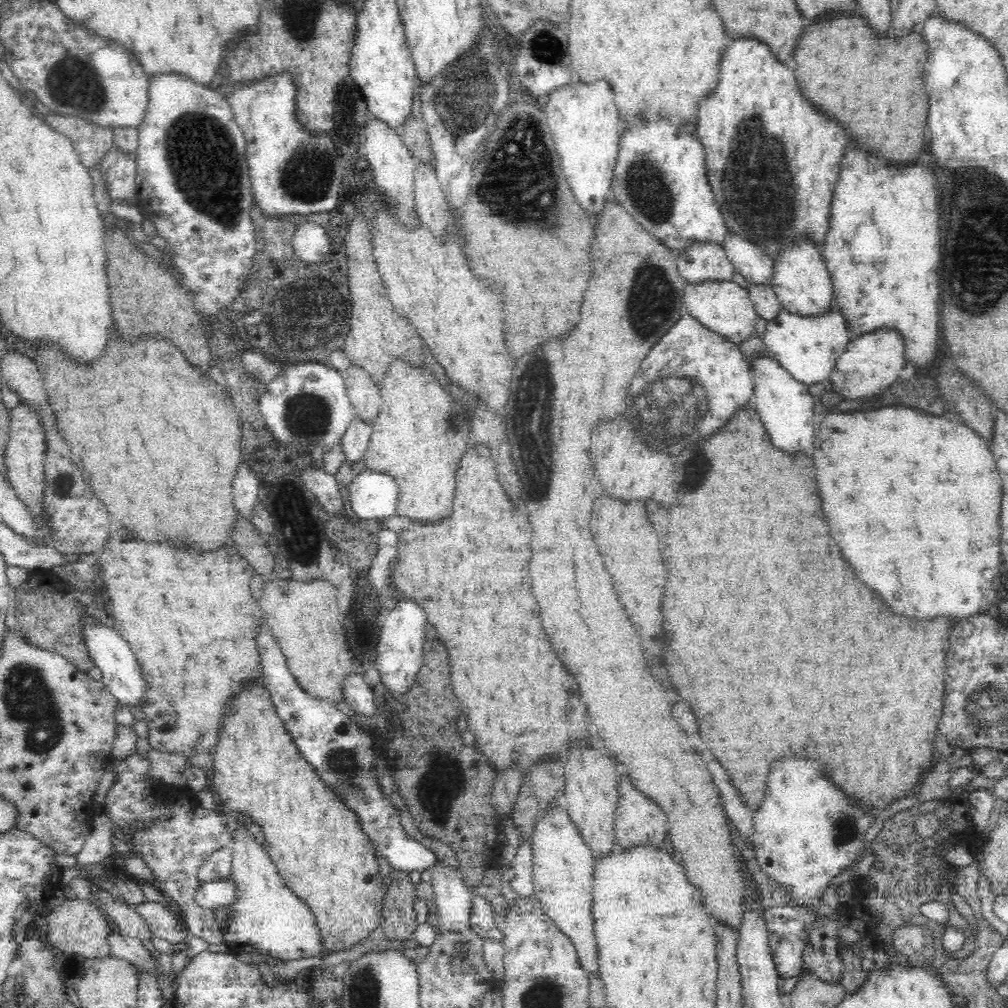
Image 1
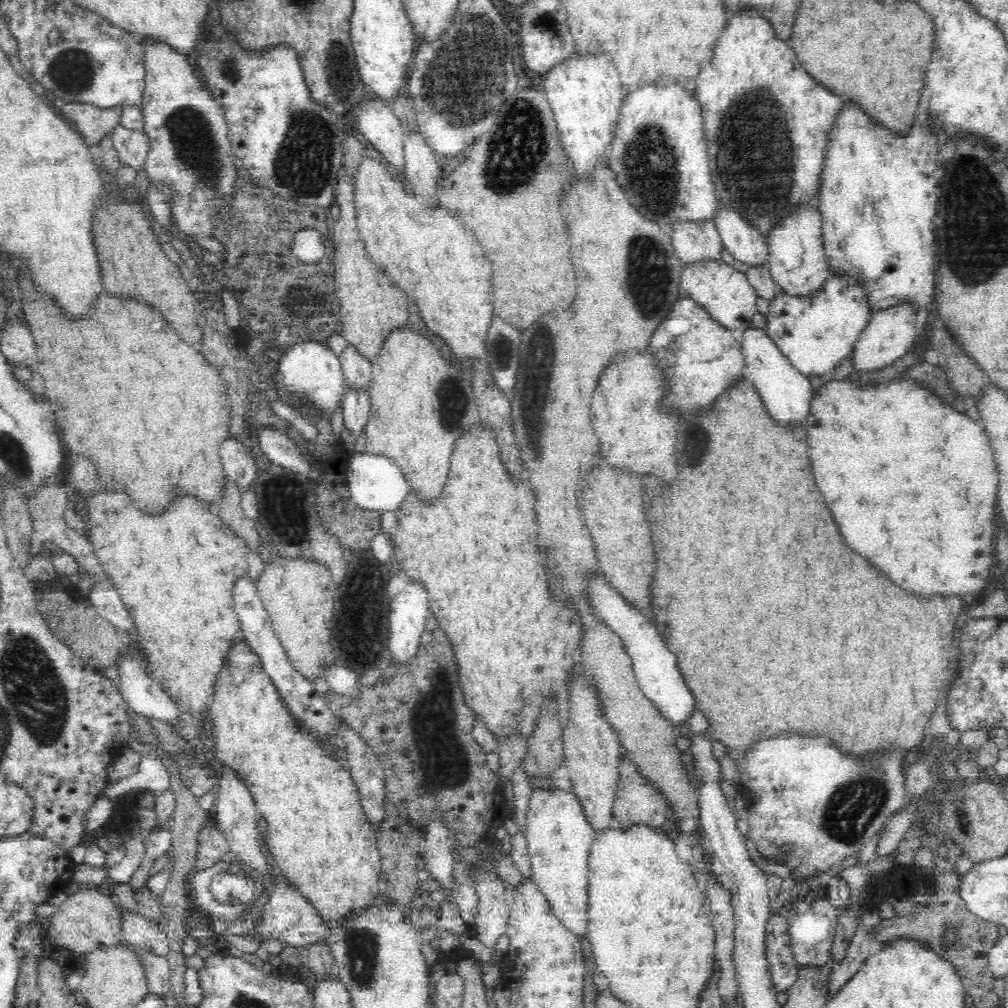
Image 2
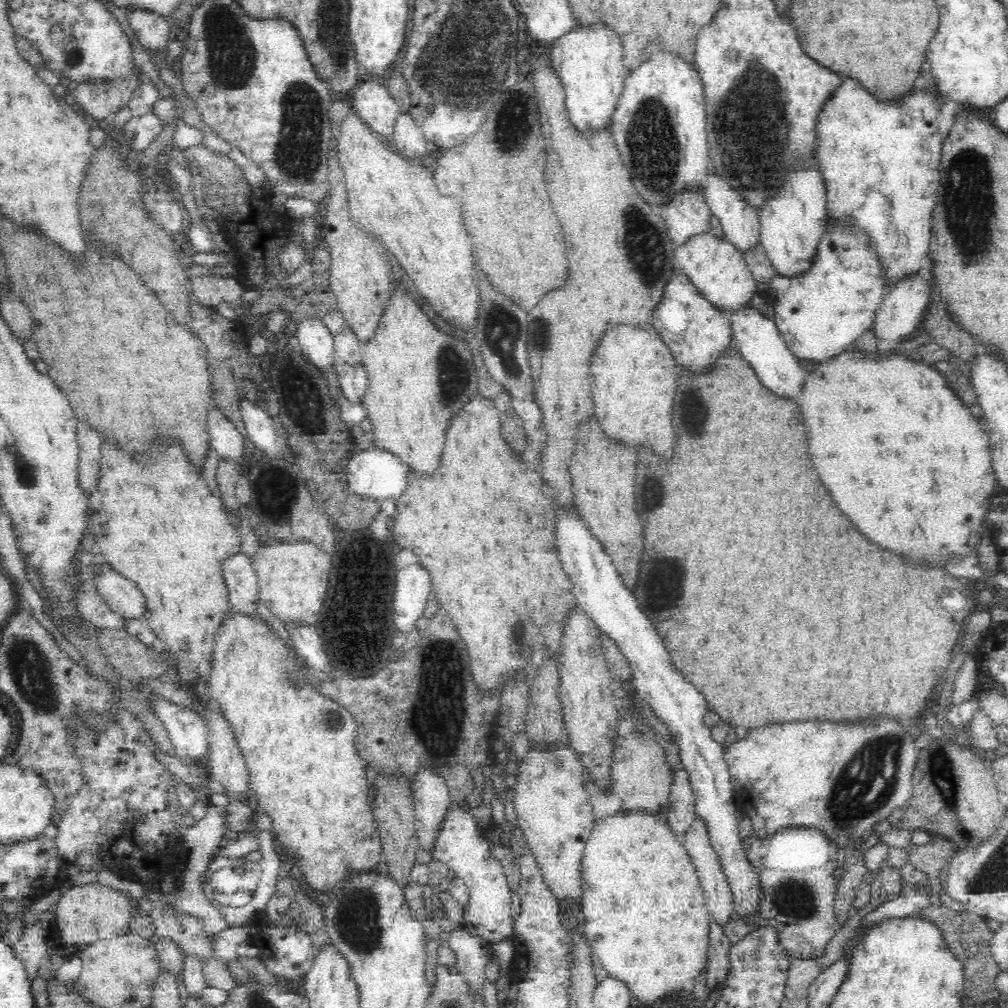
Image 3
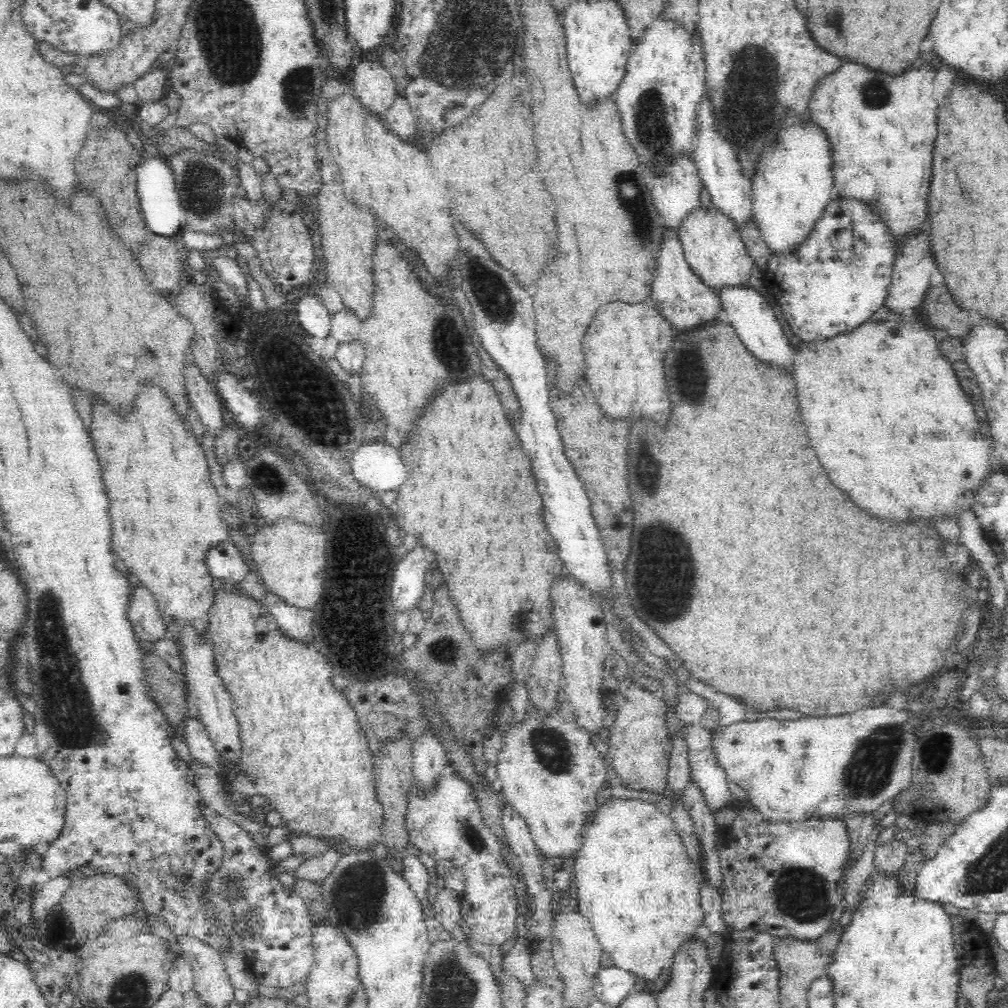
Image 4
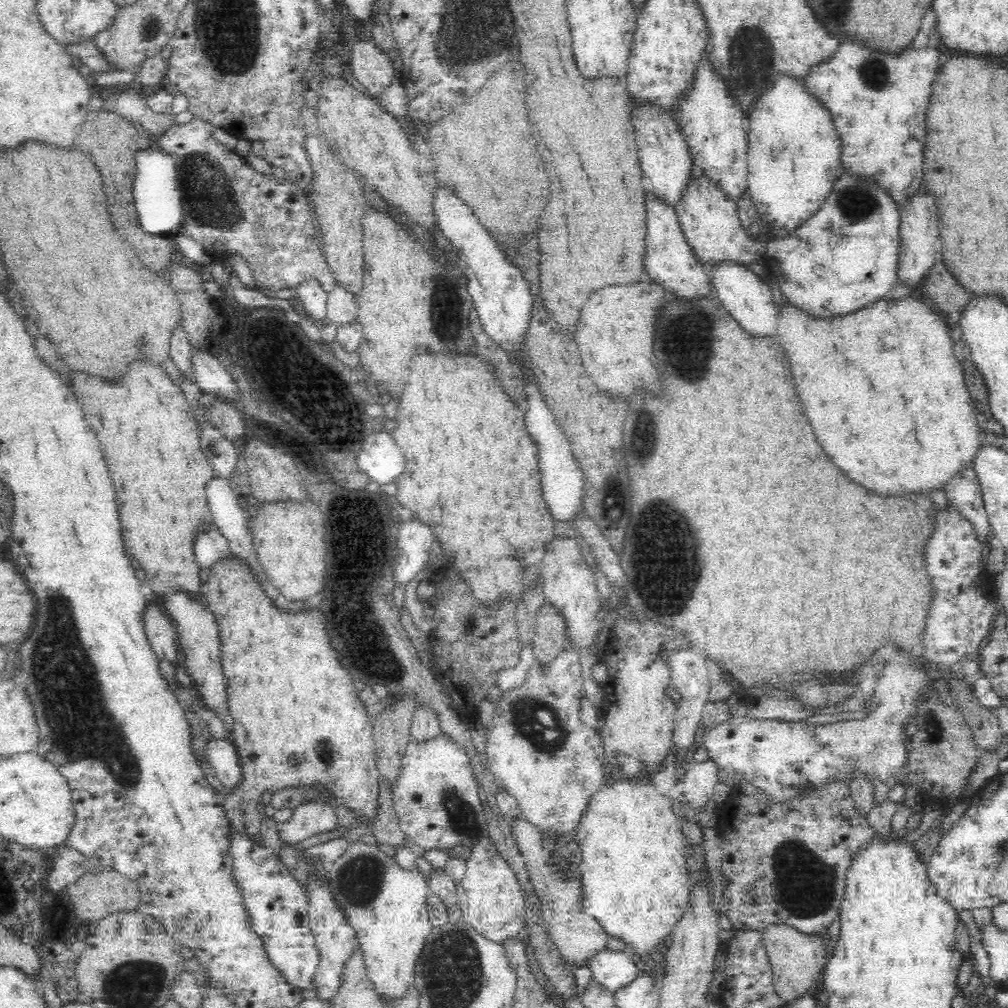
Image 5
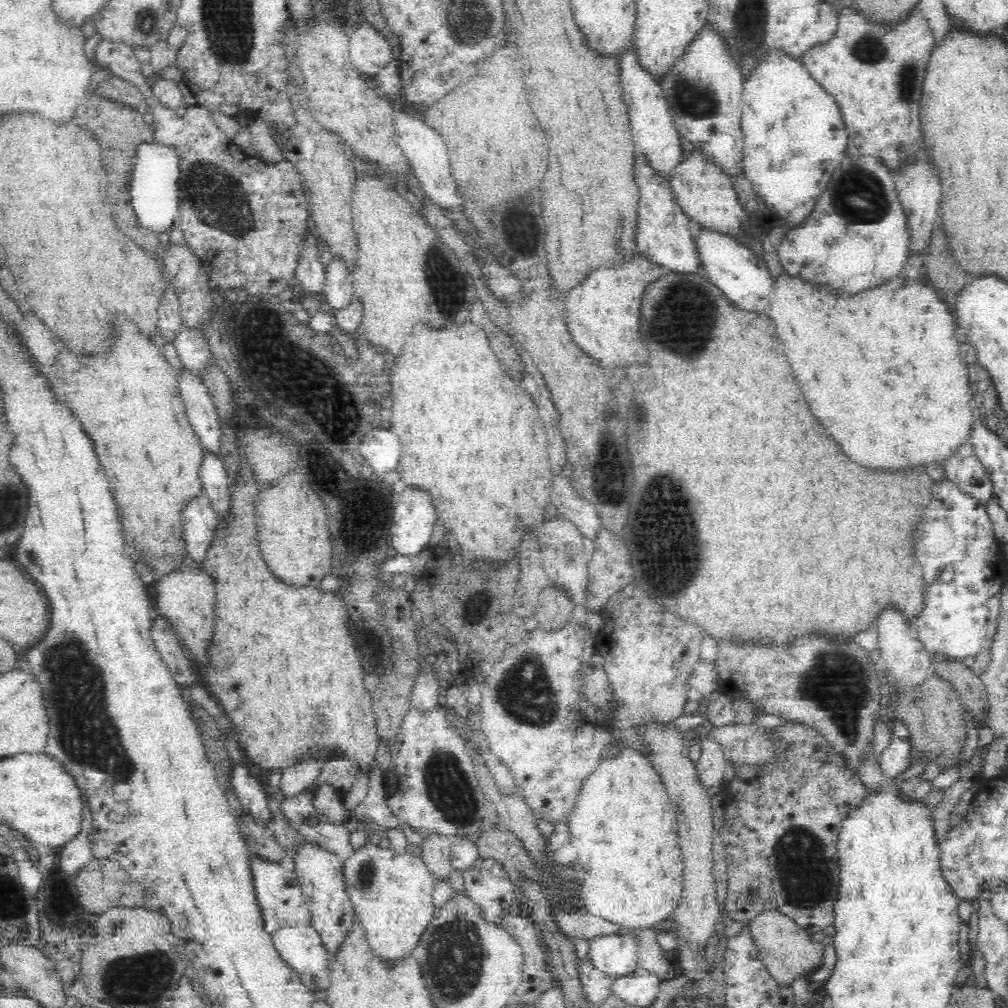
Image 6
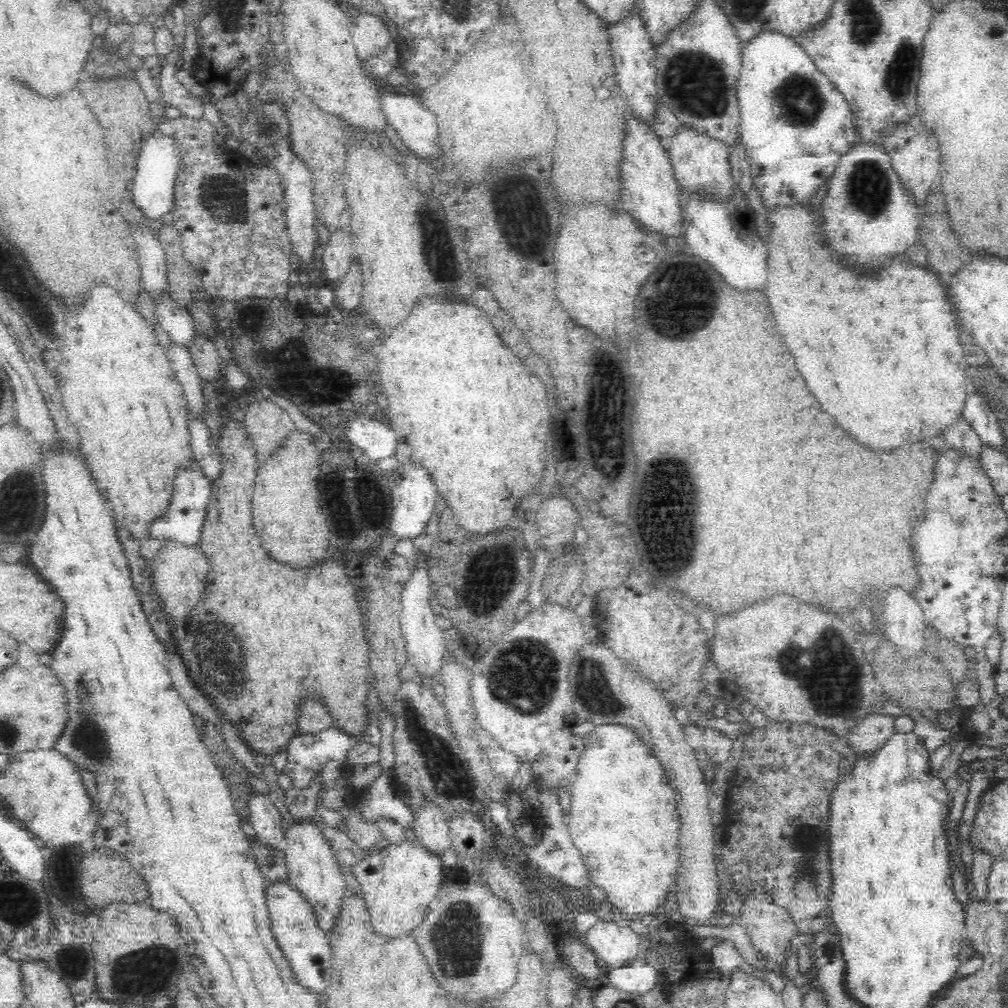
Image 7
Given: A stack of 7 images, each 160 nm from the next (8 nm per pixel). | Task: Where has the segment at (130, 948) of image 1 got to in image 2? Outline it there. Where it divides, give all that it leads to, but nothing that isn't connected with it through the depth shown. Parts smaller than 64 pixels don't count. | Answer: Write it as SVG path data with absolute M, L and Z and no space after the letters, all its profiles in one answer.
M135 948L136 953L144 958L145 973L150 994L160 999L170 996L170 967L166 956L154 956L145 950Z

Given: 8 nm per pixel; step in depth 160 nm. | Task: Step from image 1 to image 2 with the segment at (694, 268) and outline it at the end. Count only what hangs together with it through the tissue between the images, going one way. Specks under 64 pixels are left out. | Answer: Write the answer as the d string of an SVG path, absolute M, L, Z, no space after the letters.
M713 218L698 219L697 221L676 219L668 231L675 256L682 264L696 260L720 260L722 258L724 248Z

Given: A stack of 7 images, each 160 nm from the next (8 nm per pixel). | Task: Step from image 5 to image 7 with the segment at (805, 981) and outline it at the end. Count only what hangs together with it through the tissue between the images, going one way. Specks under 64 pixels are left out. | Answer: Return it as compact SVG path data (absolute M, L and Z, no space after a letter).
M760 886L752 887L746 896L743 896L738 922L745 928L755 950L762 951L770 961L778 964L786 962L787 948L792 938L798 934L795 922L790 913L782 906L774 903L772 895Z

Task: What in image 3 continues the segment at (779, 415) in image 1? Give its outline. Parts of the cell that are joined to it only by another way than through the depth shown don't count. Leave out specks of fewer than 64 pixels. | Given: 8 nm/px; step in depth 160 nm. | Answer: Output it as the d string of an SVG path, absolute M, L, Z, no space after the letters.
M750 302L740 305L727 317L731 324L731 336L736 349L751 365L760 381L766 382L766 386L770 386L772 390L778 390L778 394L798 398L805 371L800 368L798 358L782 338L773 317L763 315L762 311L758 311Z

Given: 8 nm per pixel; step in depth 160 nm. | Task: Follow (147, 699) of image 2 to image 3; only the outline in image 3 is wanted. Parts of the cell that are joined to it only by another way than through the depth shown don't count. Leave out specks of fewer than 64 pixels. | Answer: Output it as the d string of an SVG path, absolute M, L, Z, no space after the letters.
M151 694L148 703L167 729L176 756L192 763L205 763L209 753L207 727L198 709L176 705L160 694Z

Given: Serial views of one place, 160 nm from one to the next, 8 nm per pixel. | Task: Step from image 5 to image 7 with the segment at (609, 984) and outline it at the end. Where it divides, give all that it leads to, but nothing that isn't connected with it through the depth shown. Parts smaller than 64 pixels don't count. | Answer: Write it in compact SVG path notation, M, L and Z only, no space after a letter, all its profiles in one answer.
M599 921L591 926L584 934L584 942L594 948L594 954L597 956L599 962L605 968L621 967L622 965L630 964L630 962L639 959L639 941L640 938L635 931L629 926L613 921Z

